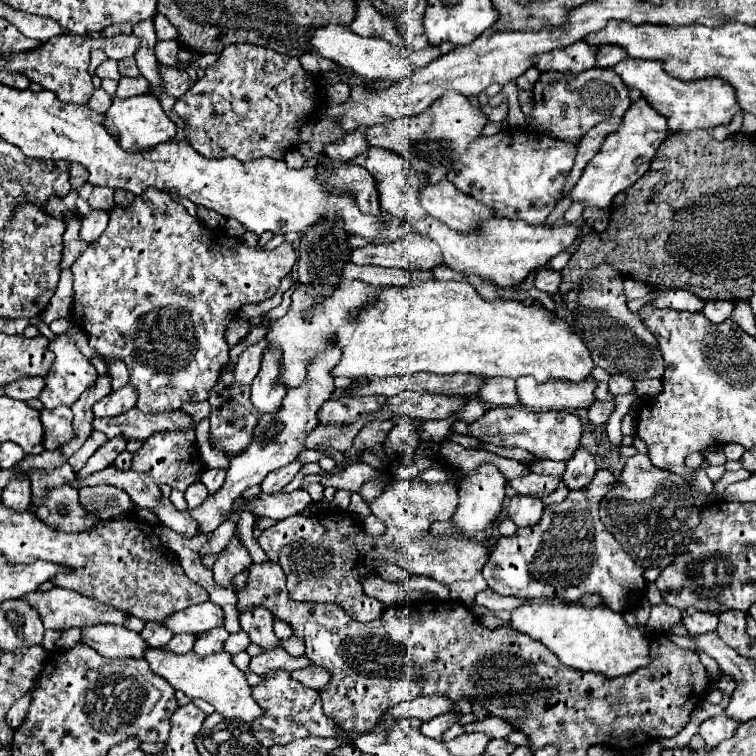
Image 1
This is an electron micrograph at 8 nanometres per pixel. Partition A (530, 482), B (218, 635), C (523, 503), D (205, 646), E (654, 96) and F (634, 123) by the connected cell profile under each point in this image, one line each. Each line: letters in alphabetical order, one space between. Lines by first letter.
A
B D
C
E
F

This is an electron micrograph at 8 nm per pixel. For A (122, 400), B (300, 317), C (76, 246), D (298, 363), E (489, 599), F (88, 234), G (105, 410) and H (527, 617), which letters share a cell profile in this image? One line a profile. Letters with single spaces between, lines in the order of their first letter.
A G
B D
C
E
F
H

